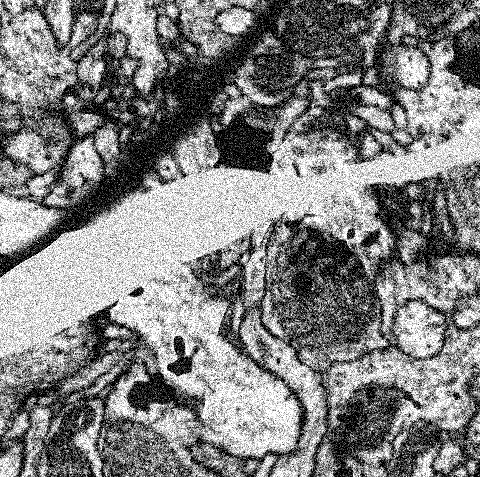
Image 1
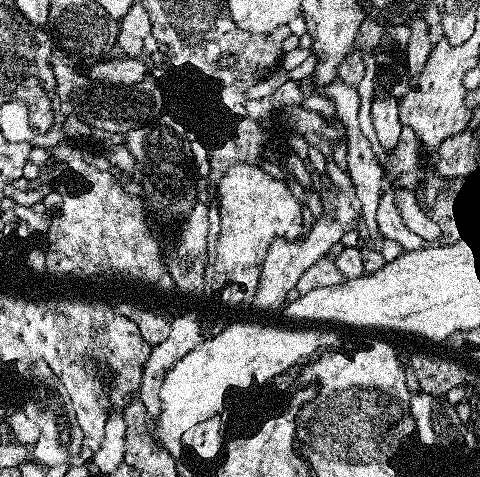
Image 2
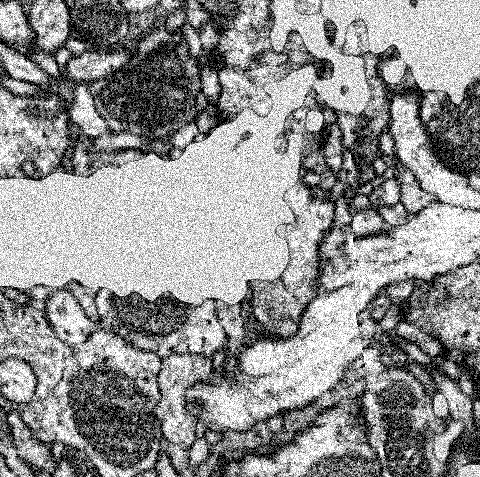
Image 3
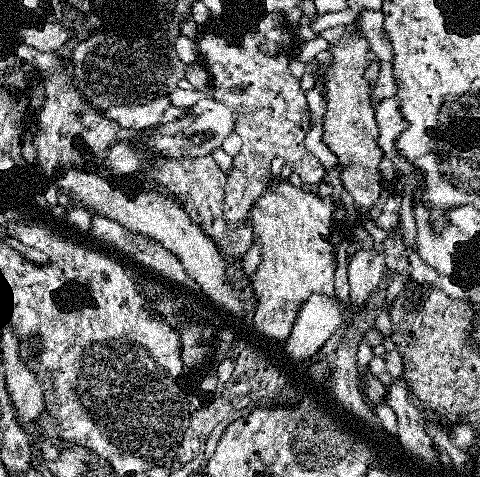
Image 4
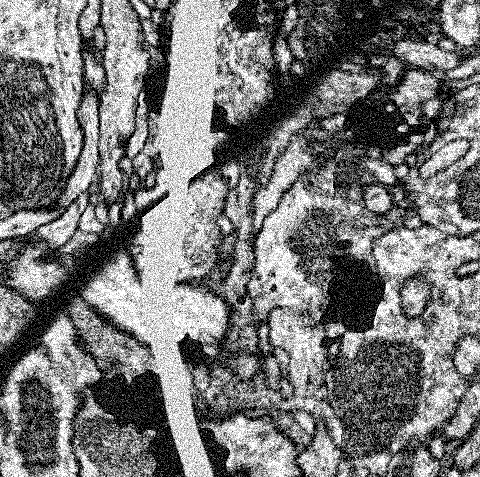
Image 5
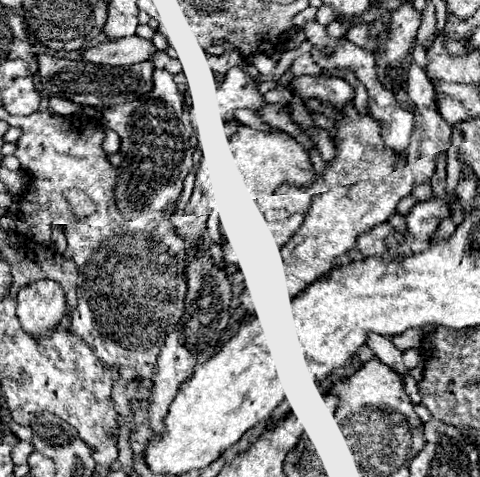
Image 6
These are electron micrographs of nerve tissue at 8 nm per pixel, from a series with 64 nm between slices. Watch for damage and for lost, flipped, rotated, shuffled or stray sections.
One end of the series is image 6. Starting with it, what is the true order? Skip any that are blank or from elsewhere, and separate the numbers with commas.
6, 2, 1, 3, 5, 4

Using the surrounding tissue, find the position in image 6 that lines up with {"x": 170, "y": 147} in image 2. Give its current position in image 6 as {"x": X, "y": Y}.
{"x": 163, "y": 124}

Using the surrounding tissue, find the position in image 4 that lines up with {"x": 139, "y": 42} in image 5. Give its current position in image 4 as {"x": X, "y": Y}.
{"x": 321, "y": 61}

